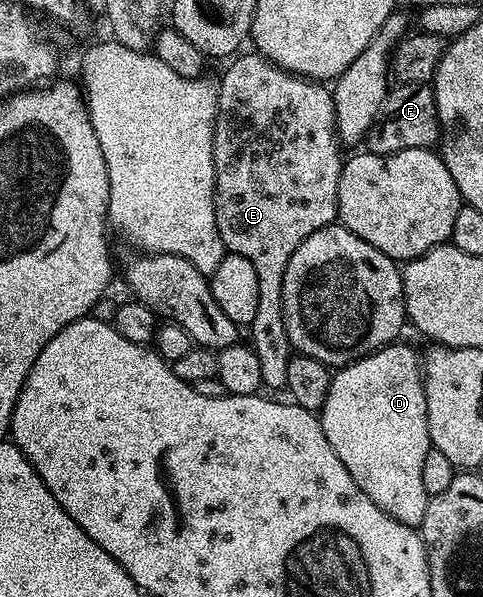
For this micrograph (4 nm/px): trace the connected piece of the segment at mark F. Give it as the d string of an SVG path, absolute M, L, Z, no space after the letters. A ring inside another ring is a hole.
M401 83L393 86L382 101L382 109L378 109L368 130L366 147L374 155L391 155L393 151L419 147L432 149L439 141L440 122L431 86L428 83Z

